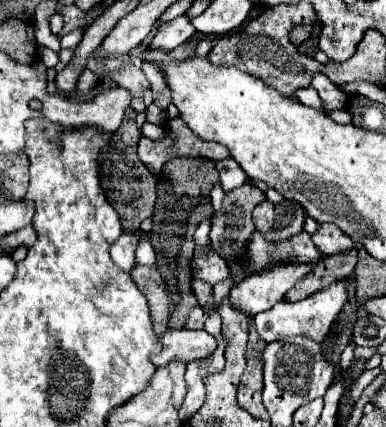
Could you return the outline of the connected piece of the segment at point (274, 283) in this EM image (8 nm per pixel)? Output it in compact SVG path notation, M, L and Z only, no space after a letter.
M290 264L270 268L268 272L262 270L236 284L228 294L228 300L242 314L254 318L258 312L266 312L284 300L284 294L312 268L314 264Z

